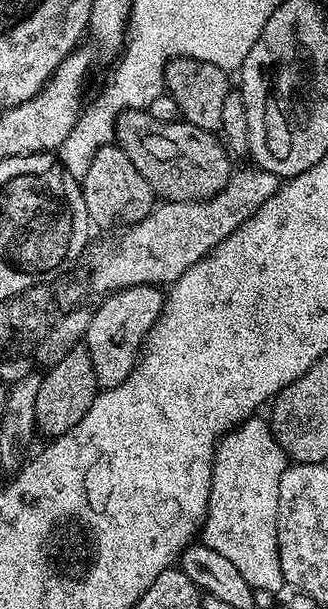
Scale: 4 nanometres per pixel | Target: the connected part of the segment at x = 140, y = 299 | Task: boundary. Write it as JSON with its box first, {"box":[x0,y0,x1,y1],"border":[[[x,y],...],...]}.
{"box":[84,284,166,389],"border":[[[156,284],[127,286],[110,292],[105,297],[106,301],[101,306],[93,309],[93,318],[85,332],[84,346],[91,355],[91,367],[95,367],[97,384],[101,389],[114,389],[131,375],[131,371],[137,366],[138,360],[143,352],[143,346],[149,332],[153,330],[153,325],[159,319],[159,315],[165,306],[166,294]]]}

